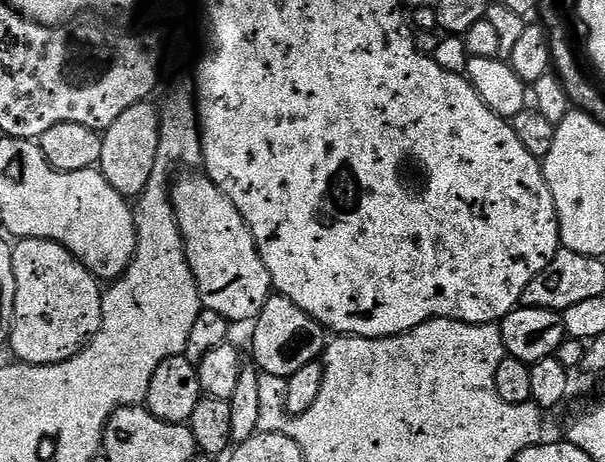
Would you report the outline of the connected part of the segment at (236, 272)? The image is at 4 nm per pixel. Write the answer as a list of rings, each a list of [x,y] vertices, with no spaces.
[[[204,174],[185,176],[176,184],[171,188],[173,209],[202,308],[215,310],[230,322],[256,320],[273,292],[273,283],[243,214]]]

